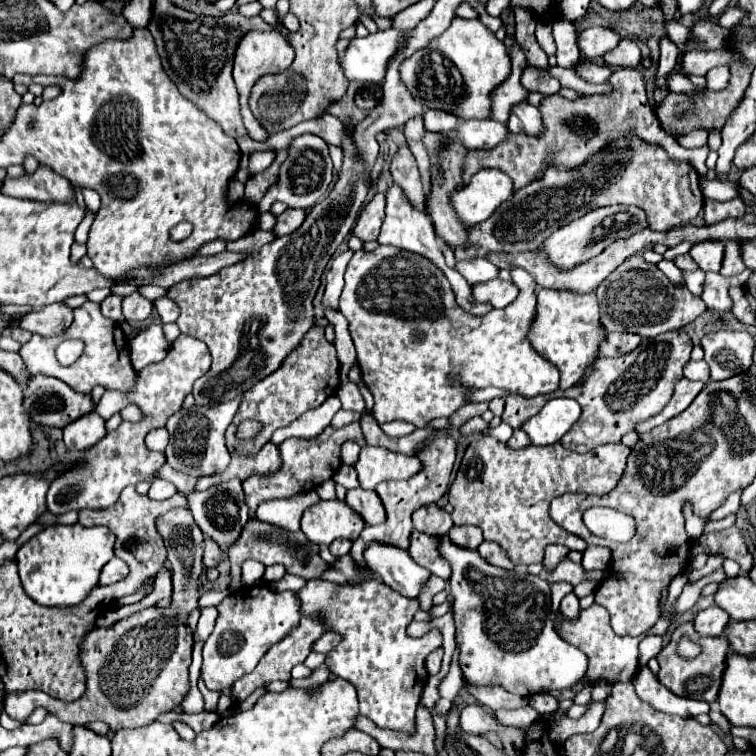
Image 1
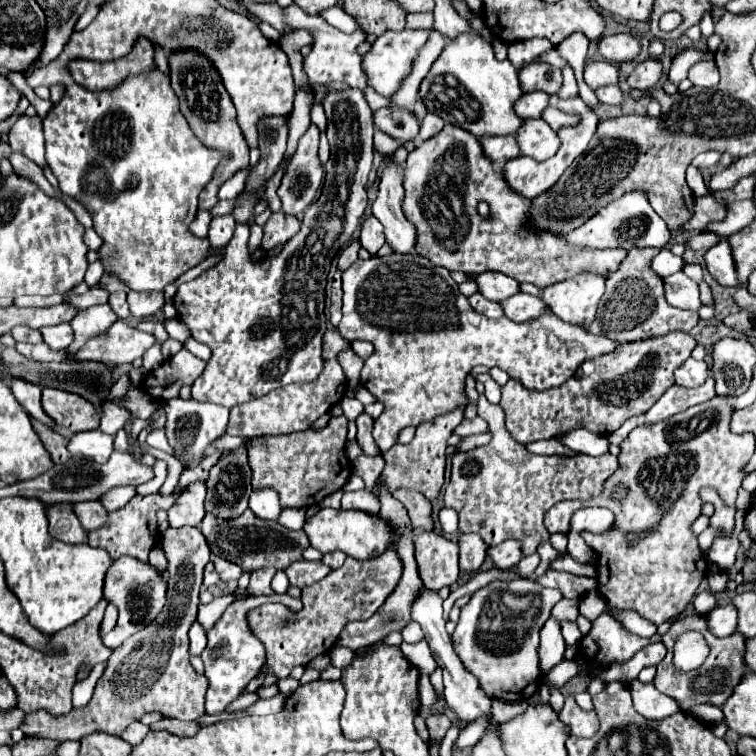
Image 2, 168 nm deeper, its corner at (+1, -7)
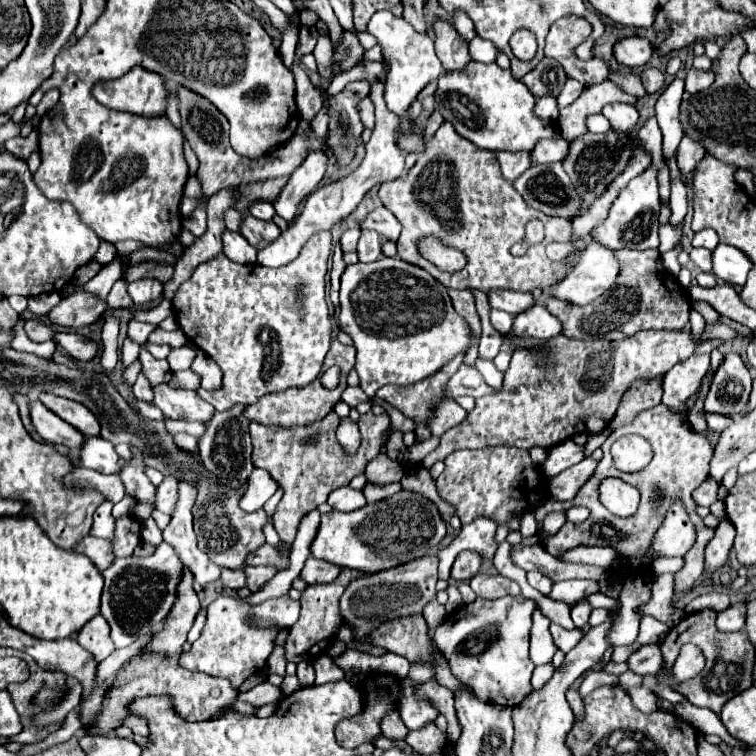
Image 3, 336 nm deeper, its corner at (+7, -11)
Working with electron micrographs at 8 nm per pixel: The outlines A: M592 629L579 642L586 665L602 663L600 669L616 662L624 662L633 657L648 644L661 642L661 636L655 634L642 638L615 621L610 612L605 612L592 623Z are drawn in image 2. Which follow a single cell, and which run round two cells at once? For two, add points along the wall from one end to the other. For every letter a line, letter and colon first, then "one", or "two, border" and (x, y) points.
A: one

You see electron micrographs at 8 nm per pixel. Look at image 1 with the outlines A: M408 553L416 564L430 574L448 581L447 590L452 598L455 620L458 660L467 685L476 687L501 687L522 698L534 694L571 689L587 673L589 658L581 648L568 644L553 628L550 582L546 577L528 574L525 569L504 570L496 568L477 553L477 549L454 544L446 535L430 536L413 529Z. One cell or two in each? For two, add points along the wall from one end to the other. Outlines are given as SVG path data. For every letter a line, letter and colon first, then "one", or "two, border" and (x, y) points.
A: two, border (437, 536), (435, 549), (449, 565), (450, 574), (448, 580)

